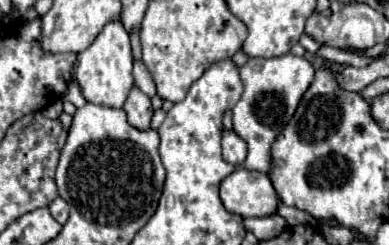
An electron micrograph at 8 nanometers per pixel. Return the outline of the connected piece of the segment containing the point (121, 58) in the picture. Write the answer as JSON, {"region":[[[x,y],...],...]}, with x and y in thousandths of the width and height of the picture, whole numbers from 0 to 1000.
{"region":[[[308,82],[278,90],[262,131],[247,147],[247,163],[201,220],[190,269],[185,269],[185,318],[201,335],[216,400],[237,424],[283,433],[283,441],[314,441],[319,408],[329,400],[329,376],[344,351],[339,310],[339,212],[334,212],[334,147],[319,122]]]}

